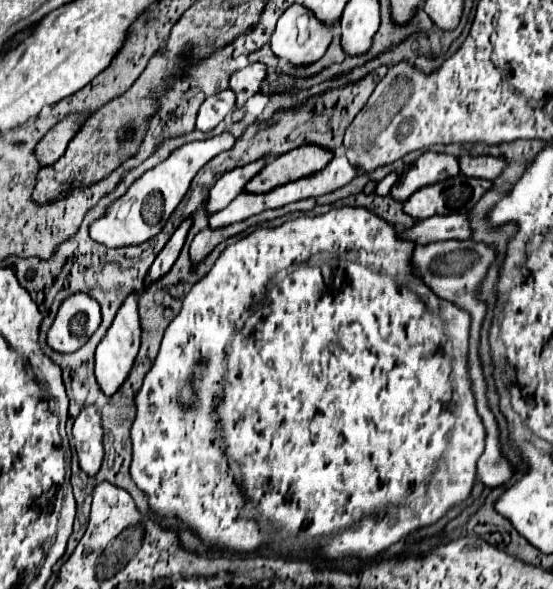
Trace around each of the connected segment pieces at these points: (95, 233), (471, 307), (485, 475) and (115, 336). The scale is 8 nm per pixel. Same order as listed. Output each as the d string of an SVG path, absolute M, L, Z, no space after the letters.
M223 132L217 138L211 140L199 140L181 146L175 150L167 160L163 160L159 166L153 170L145 172L129 190L123 198L113 202L109 212L91 224L91 238L107 248L121 248L121 246L137 246L143 244L145 240L151 240L161 232L169 216L175 212L177 204L183 200L183 196L189 190L189 184L193 176L217 154L227 152L233 148L235 138L229 132Z
M445 240L445 242L431 242L425 246L415 246L411 256L413 274L423 280L439 298L453 302L457 308L469 312L471 328L469 328L469 348L477 346L479 342L479 328L485 316L485 304L475 298L477 286L487 274L489 264L495 260L495 252L487 244L477 244L473 240Z
M489 440L485 444L483 454L477 460L477 480L483 482L483 486L487 486L487 488L495 488L497 484L507 482L511 476L513 476L513 468L499 454L497 446L491 444L491 440Z
M131 294L129 300L123 302L123 306L119 308L111 328L107 330L105 338L101 340L101 344L97 346L95 352L95 378L97 384L101 388L101 392L109 398L113 396L113 392L117 392L121 388L121 384L125 382L125 376L129 376L131 368L133 368L133 360L139 352L139 336L141 336L141 326L139 326L139 314L137 314L139 306L137 306L137 294Z

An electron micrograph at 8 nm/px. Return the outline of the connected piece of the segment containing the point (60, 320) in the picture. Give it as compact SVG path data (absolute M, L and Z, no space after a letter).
M83 292L69 296L47 334L47 344L63 354L79 350L99 328L101 310L99 304Z

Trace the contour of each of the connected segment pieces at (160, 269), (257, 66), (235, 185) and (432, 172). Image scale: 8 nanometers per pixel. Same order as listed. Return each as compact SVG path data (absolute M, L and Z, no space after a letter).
M187 218L187 220L175 230L175 234L169 238L167 246L159 252L159 256L157 256L155 262L153 262L153 266L149 268L149 274L147 274L147 278L145 278L145 288L149 288L149 284L153 284L157 278L165 276L165 272L169 272L169 268L175 264L175 260L177 260L183 244L185 244L185 236L187 236L189 228L191 228L191 218Z
M255 62L255 64L249 64L247 68L235 72L231 76L231 90L237 94L237 104L239 108L243 108L243 104L255 96L257 92L261 92L261 86L263 86L263 80L267 78L267 68L265 64L261 62Z
M257 160L253 164L247 164L245 168L235 168L227 174L223 174L215 186L211 188L209 192L209 198L205 202L205 210L207 210L207 216L213 216L213 212L219 212L223 210L225 206L229 206L229 202L239 196L243 192L243 186L265 166L265 160Z
M425 152L401 174L399 182L391 188L391 198L397 202L405 202L419 188L441 182L445 178L453 178L457 174L459 174L457 158L449 154Z

